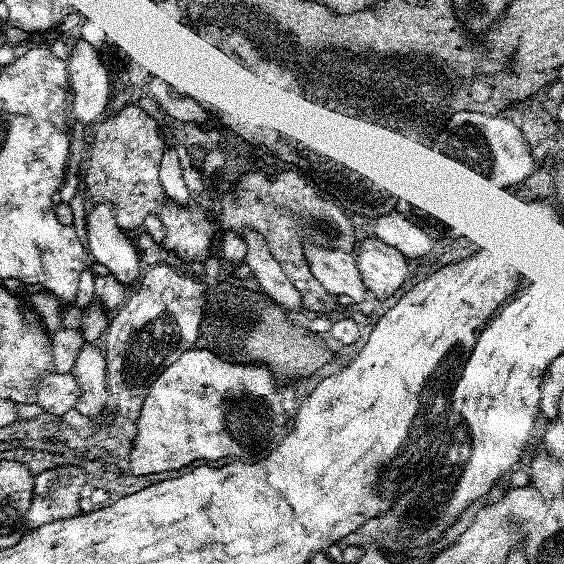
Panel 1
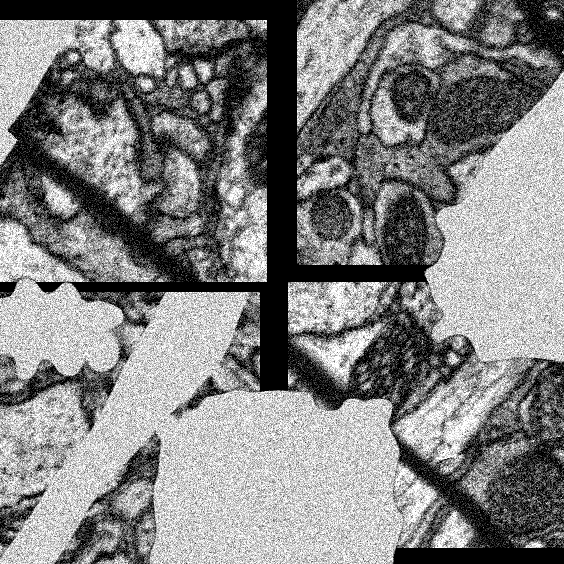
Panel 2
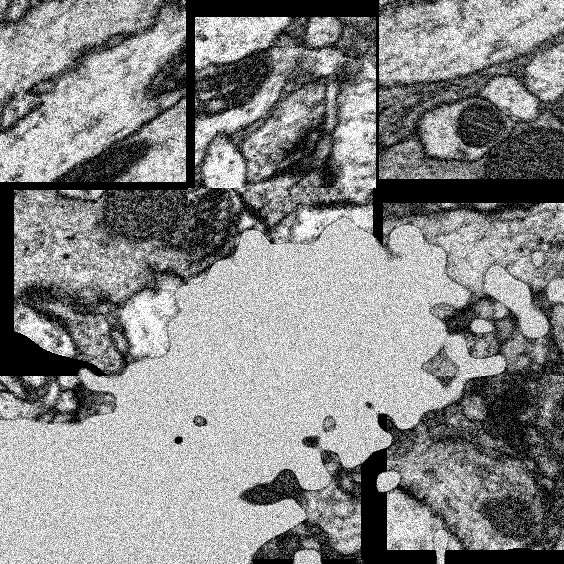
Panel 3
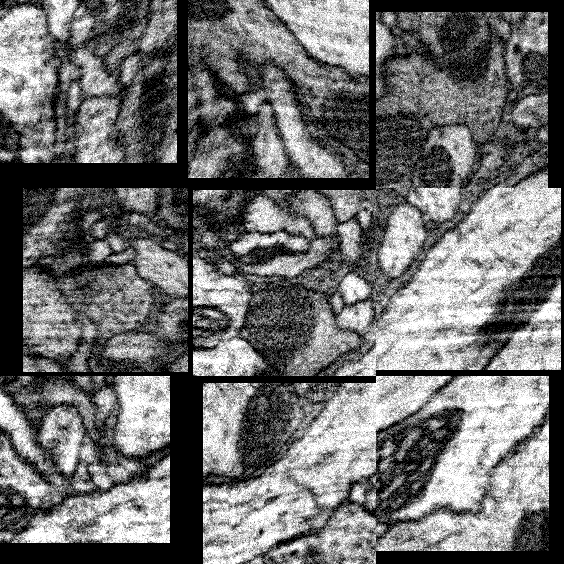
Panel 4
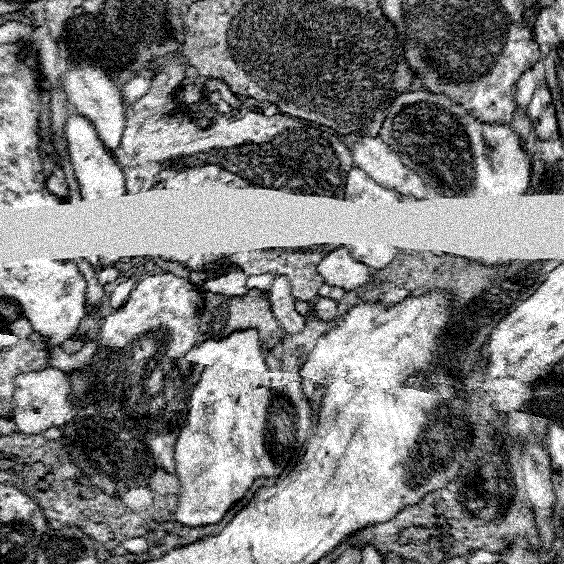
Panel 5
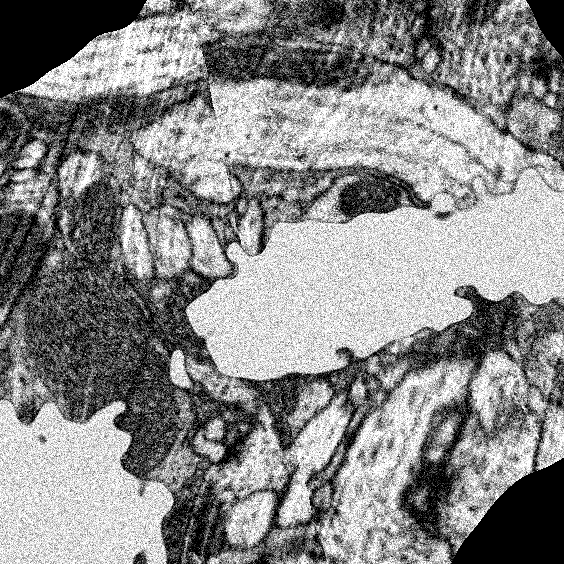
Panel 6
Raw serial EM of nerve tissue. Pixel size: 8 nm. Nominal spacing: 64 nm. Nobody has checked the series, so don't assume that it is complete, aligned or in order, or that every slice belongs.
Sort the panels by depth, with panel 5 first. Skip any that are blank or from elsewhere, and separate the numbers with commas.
5, 6, 1, 3, 4, 2

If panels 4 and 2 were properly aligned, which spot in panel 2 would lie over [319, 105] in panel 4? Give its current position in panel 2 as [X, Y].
[17, 177]

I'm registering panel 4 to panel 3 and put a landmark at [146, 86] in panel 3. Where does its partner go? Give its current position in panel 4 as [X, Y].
[472, 409]

